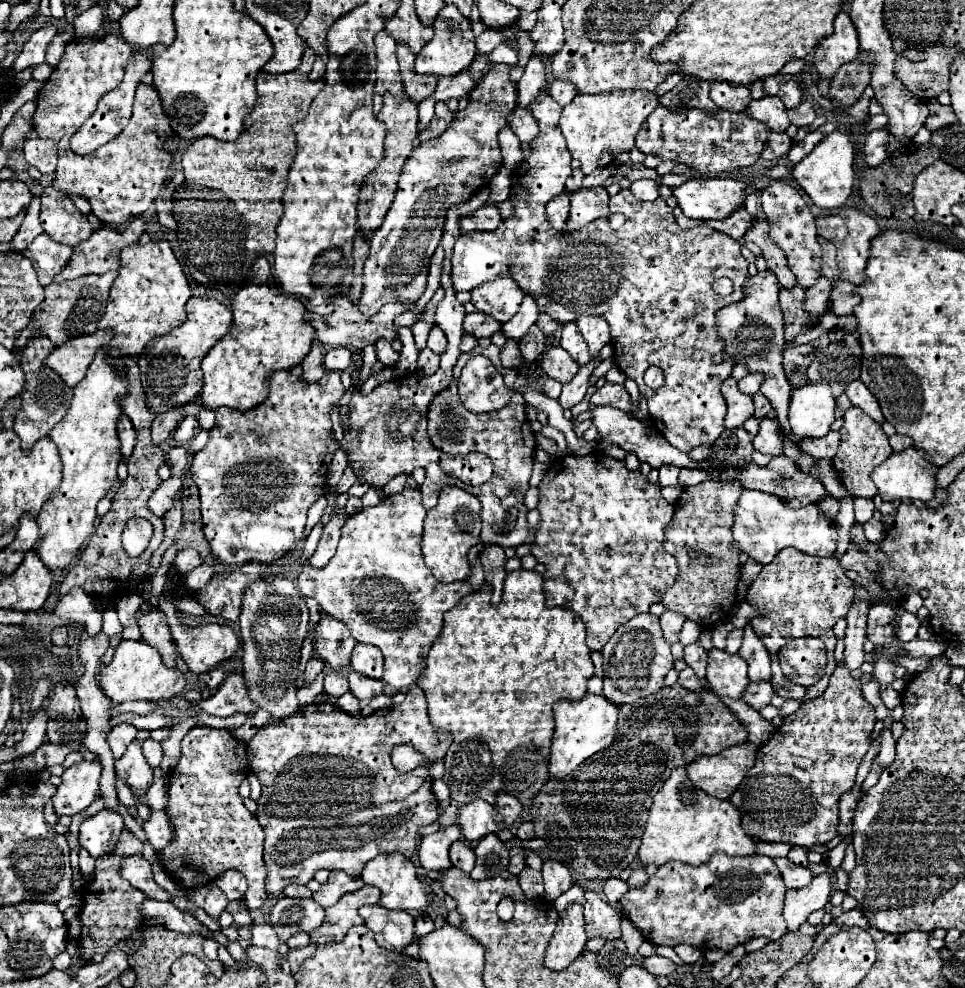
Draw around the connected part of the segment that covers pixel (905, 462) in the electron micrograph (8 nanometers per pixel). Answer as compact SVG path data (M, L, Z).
M907 448L903 452L891 454L883 464L879 464L871 472L871 480L875 482L875 486L879 490L879 496L885 502L893 502L893 500L921 500L921 502L927 502L927 500L933 498L933 492L935 492L937 470L939 468L935 468L931 462L927 462L917 448Z

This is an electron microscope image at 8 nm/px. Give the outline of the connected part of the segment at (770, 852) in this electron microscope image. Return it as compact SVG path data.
M757 842L757 852L759 855L777 858L777 856L787 856L791 850L791 844L775 844L775 842Z

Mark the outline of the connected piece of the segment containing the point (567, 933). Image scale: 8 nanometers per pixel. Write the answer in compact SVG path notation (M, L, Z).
M571 904L567 910L559 912L555 934L547 948L545 966L551 970L565 970L585 948L587 934L583 924L581 904Z

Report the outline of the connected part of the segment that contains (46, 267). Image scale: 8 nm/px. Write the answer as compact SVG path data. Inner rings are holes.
M41 234L21 254L33 262L39 282L47 286L69 262L71 248L65 244L53 242L47 234Z

